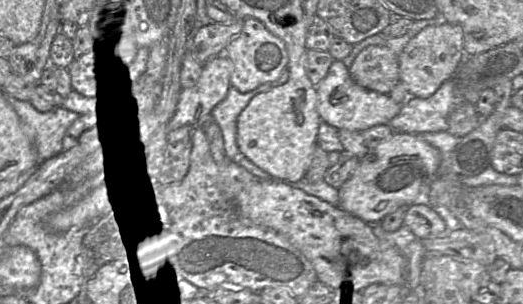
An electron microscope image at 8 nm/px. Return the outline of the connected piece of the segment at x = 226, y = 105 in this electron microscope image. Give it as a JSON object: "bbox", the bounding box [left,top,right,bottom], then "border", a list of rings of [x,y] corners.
{"bbox":[211,83,278,180],"border":[[[266,83],[247,93],[241,93],[237,89],[230,87],[224,99],[211,112],[215,122],[220,127],[224,150],[231,160],[255,177],[265,180],[278,179],[274,179],[271,175],[254,165],[240,152],[236,143],[236,122],[240,113],[255,95],[266,92],[273,86],[275,86],[274,83]]]}

